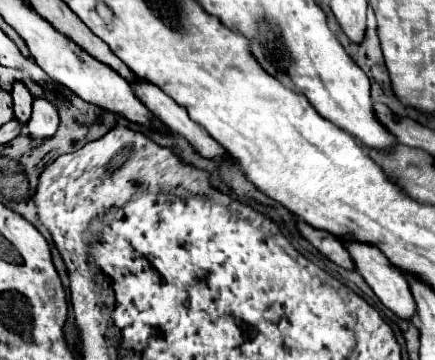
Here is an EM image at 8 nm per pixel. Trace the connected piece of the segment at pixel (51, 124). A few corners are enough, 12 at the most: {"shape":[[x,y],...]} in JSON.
{"shape":[[34,99],[32,147],[54,137],[60,117],[50,101]]}

